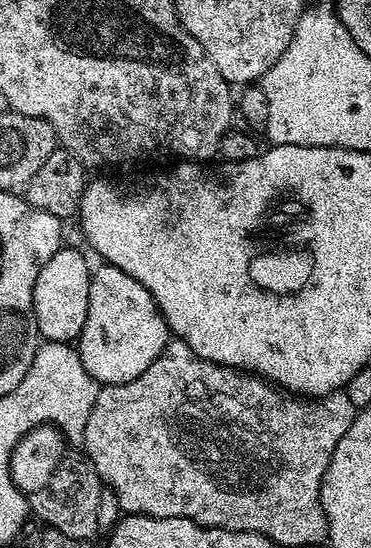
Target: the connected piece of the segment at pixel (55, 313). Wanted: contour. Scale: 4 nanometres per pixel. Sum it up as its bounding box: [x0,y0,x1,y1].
[32,245,92,343]

